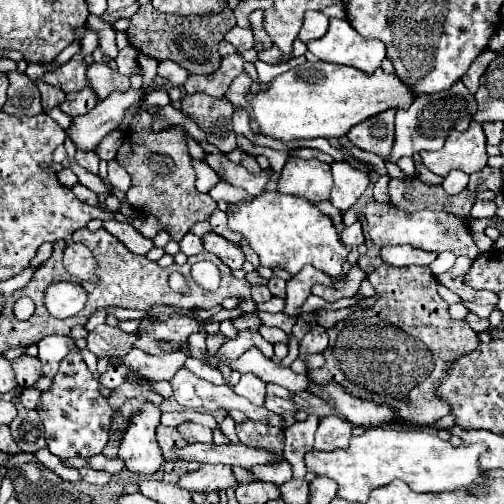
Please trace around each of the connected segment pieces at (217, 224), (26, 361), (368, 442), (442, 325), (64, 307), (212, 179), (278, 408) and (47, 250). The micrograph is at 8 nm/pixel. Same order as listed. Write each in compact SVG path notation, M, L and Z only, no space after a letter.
M214 210L214 214L210 216L210 226L212 226L212 230L216 232L216 234L220 234L222 238L226 238L226 240L230 240L230 242L234 242L234 244L238 244L240 240L242 240L242 236L238 234L238 232L232 232L230 228L228 228L228 220L226 220L226 214L222 212L222 210Z
M22 354L16 360L12 360L12 368L16 374L16 384L22 388L30 388L42 376L40 360L32 358L28 354Z
M368 428L362 436L352 436L346 450L332 452L306 452L306 468L316 476L332 478L338 484L338 498L352 502L366 502L374 488L402 480L412 492L446 492L466 488L472 490L476 480L484 474L478 468L478 456L486 450L484 444L460 444L452 448L450 442L440 440L428 430L402 430L402 428Z
M382 264L372 274L368 274L368 280L374 284L380 298L372 308L358 310L348 316L344 324L338 322L328 330L330 344L324 350L326 364L320 370L310 370L308 376L316 384L326 386L330 382L336 382L358 398L372 400L376 404L390 404L398 412L398 416L412 426L430 426L448 414L448 402L444 402L436 394L440 382L444 380L444 374L448 372L448 366L456 362L456 358L462 358L464 354L476 350L476 346L480 344L478 334L468 326L466 320L450 318L448 304L438 296L436 278L426 266L394 268L390 264Z
M54 282L46 288L44 294L44 306L48 314L54 318L68 318L76 316L88 300L86 290L80 284L72 282Z
M192 160L192 164L196 170L196 190L210 192L210 188L218 182L216 172L204 160Z
M272 394L266 396L266 404L264 406L268 410L272 410L272 412L278 412L278 414L284 414L286 410L294 410L294 404L290 400L284 400L284 398L278 398L278 396L272 396Z
M43 243L37 250L34 258L31 260L30 265L38 267L44 263L52 254L53 243Z

